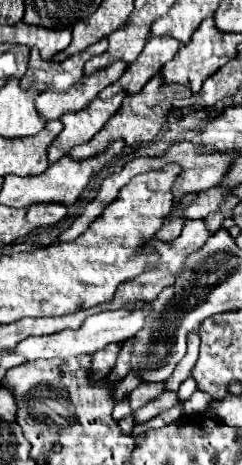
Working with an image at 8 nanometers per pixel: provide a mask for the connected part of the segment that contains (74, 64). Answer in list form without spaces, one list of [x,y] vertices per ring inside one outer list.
[[[99,41],[95,45],[91,45],[89,49],[85,49],[83,53],[69,57],[67,61],[61,63],[53,63],[53,61],[43,61],[39,57],[39,51],[33,47],[31,49],[31,61],[29,61],[29,69],[23,75],[23,79],[19,81],[21,89],[27,91],[65,91],[71,89],[75,83],[79,83],[79,79],[83,77],[83,65],[95,57],[101,55],[107,49],[107,41]]]

